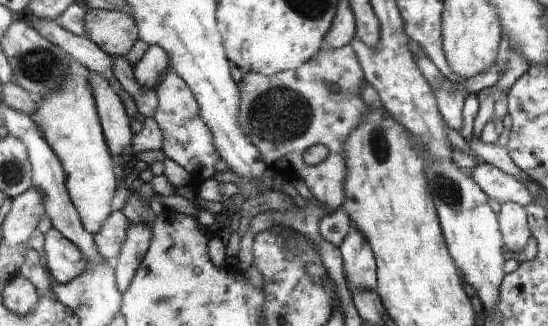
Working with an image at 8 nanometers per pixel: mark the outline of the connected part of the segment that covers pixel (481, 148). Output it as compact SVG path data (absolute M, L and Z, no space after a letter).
M472 136L467 141L469 150L475 153L475 157L483 160L487 165L495 166L498 170L505 172L515 179L525 179L527 176L521 171L511 159L506 147L496 146L495 143L483 143L481 140Z

